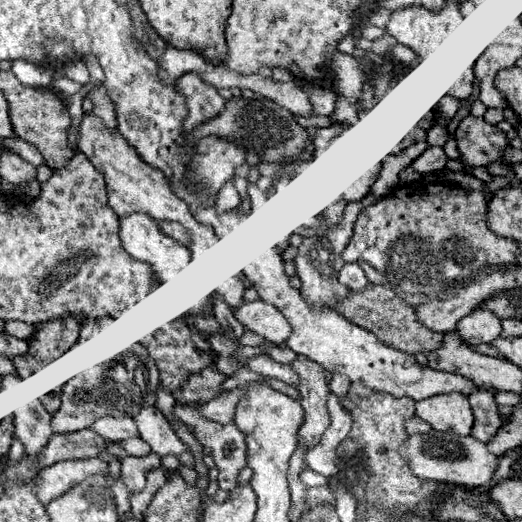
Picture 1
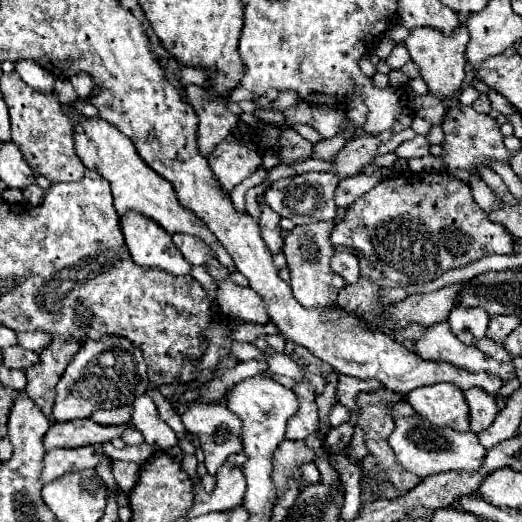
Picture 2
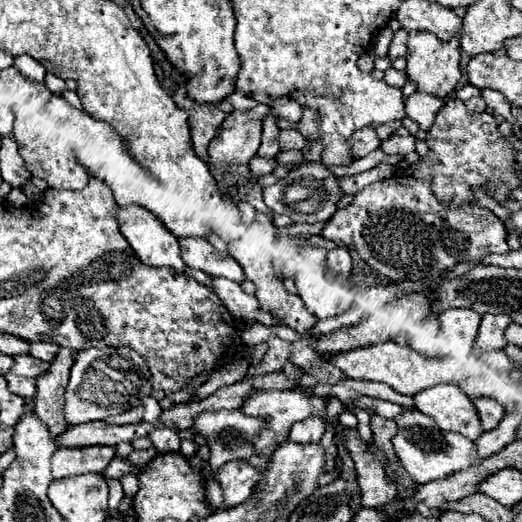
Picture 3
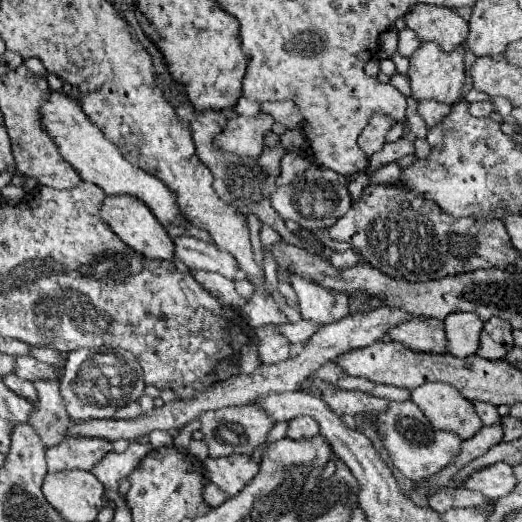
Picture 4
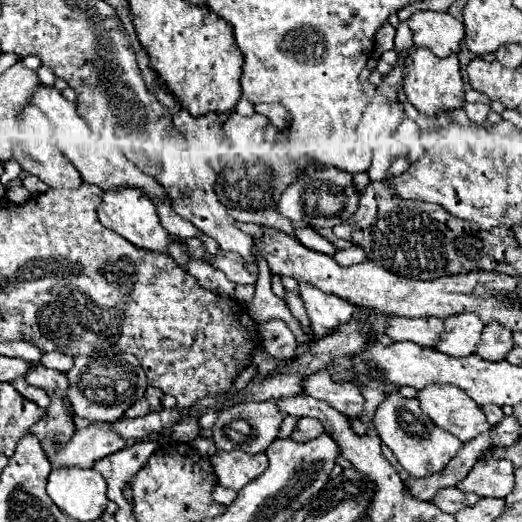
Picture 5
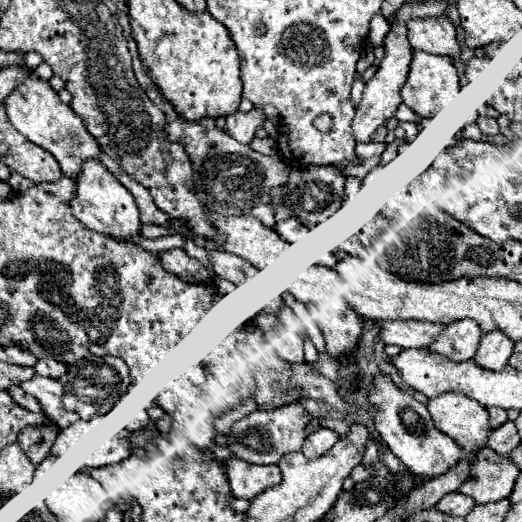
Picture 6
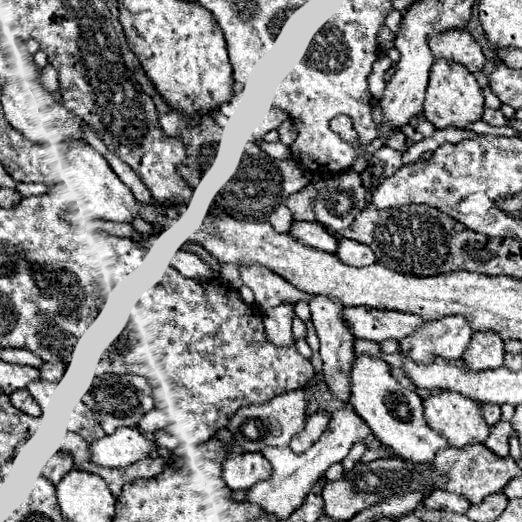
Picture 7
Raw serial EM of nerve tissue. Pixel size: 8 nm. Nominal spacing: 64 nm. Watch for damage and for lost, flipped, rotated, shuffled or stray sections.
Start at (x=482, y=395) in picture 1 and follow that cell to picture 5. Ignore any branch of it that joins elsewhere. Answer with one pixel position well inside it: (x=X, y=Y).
(x=493, y=413)

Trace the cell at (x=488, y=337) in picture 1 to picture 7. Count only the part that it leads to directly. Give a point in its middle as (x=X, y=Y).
(x=450, y=338)

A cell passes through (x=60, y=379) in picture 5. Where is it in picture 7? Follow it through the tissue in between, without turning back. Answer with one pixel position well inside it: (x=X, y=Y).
(x=76, y=418)

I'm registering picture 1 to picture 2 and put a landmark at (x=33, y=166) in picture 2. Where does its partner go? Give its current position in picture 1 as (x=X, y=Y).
(x=26, y=158)

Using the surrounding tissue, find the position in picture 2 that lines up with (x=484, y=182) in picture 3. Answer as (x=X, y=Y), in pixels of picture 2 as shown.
(x=489, y=185)

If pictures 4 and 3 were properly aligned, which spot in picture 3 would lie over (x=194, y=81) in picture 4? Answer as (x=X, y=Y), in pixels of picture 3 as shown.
(x=189, y=78)

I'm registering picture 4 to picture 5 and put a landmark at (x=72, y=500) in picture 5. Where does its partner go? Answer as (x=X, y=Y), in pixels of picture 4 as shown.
(x=67, y=500)

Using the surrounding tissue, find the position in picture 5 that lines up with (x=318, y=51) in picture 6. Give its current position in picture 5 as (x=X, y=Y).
(x=322, y=53)

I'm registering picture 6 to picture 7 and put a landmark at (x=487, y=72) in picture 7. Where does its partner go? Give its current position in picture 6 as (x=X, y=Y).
(x=469, y=68)

